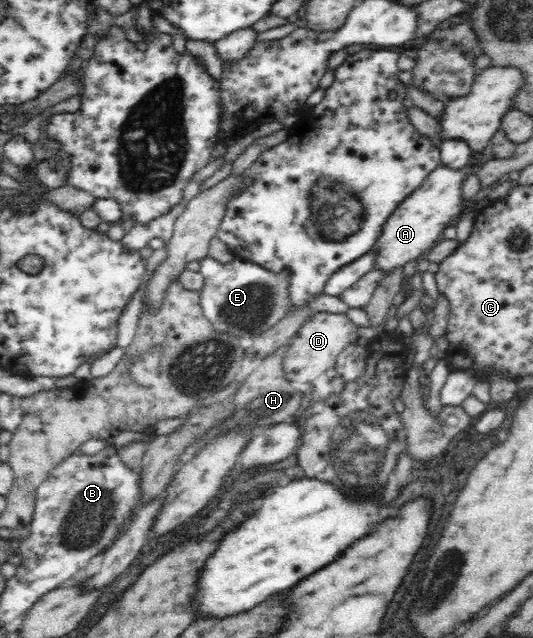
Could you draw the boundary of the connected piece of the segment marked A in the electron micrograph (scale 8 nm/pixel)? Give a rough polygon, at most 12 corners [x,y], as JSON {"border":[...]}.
{"border":[[439,166],[370,252],[384,273],[422,258],[465,210],[468,173]]}

